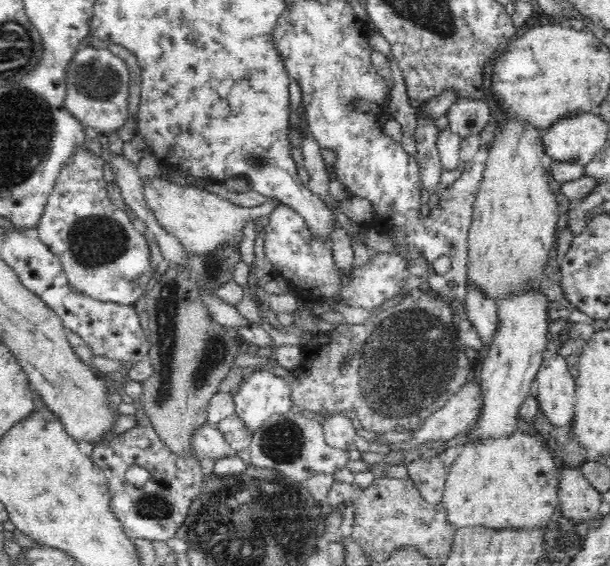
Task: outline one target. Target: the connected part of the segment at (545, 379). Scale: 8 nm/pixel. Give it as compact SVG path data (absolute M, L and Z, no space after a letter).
M546 349L536 376L540 408L555 426L568 426L574 422L576 382L568 370L566 359Z

